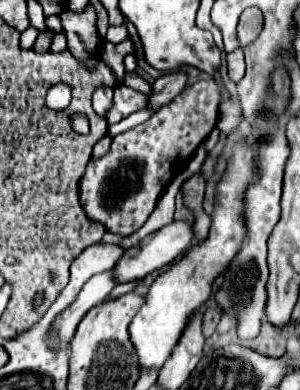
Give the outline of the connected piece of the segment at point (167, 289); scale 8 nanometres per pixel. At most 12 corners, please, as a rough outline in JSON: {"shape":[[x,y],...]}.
{"shape":[[253,138],[217,186],[209,238],[151,284],[129,332],[161,368],[245,240]]}

